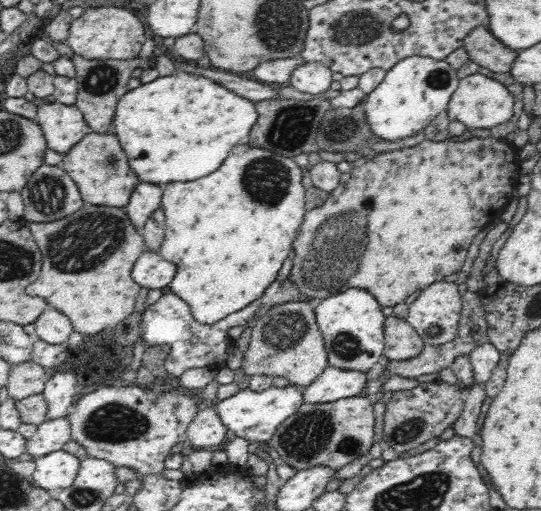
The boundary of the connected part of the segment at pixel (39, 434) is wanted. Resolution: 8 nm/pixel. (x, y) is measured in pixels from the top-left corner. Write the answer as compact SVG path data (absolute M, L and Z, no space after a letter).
M68 417L46 420L38 425L35 434L26 440L26 453L34 459L60 451L71 440Z

